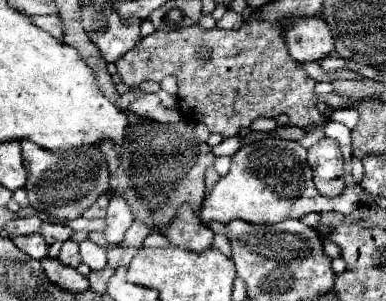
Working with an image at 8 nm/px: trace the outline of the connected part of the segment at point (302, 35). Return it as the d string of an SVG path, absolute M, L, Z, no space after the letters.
M298 17L282 29L288 53L296 61L318 61L334 51L332 33L322 17Z

